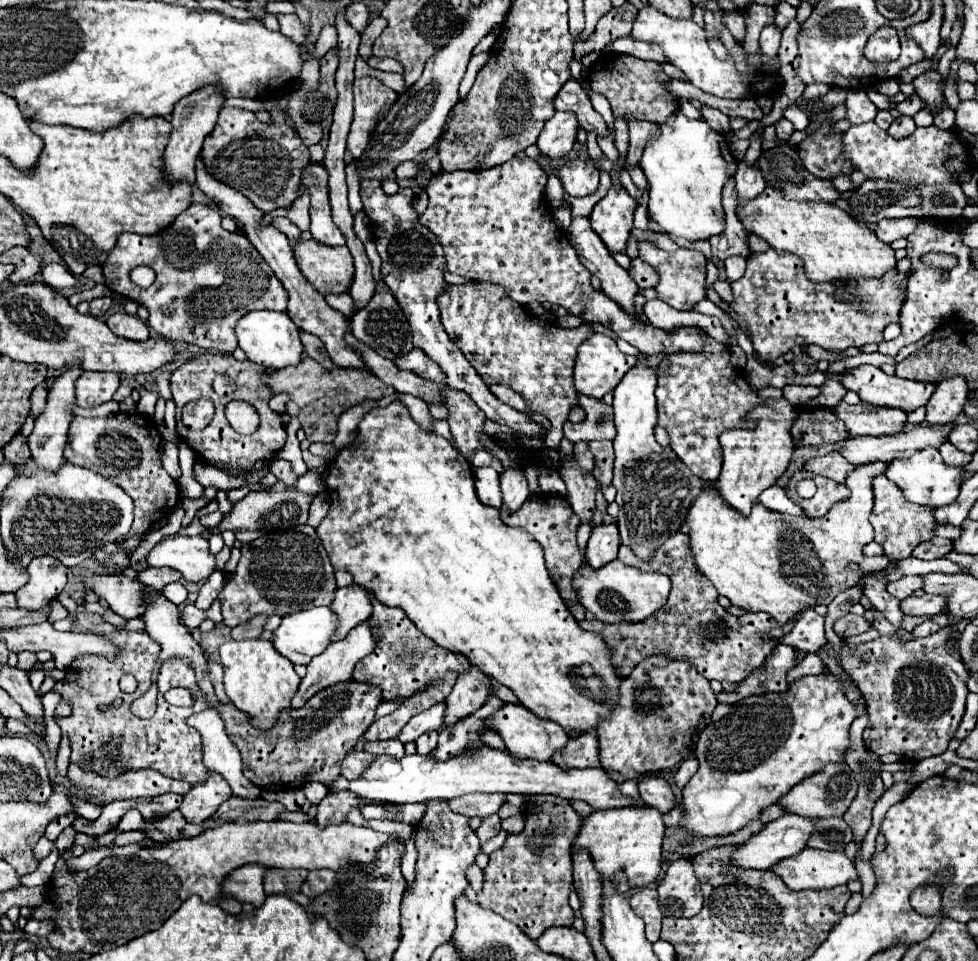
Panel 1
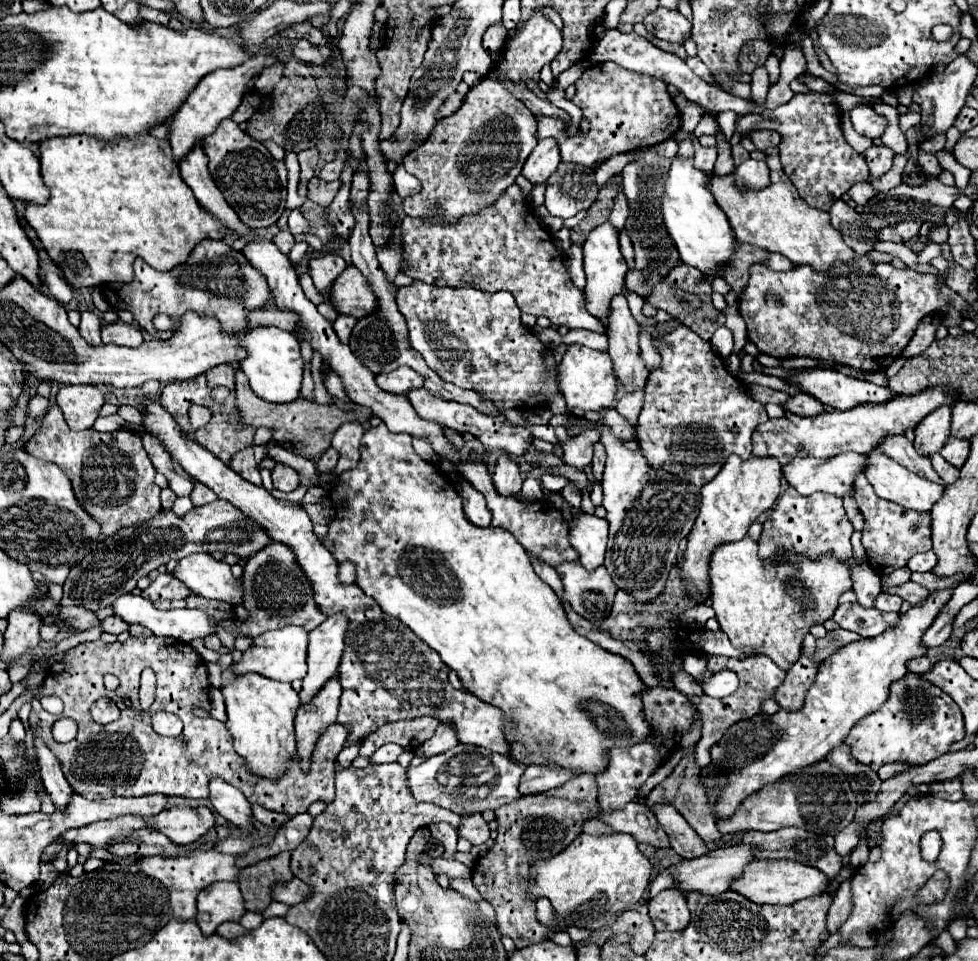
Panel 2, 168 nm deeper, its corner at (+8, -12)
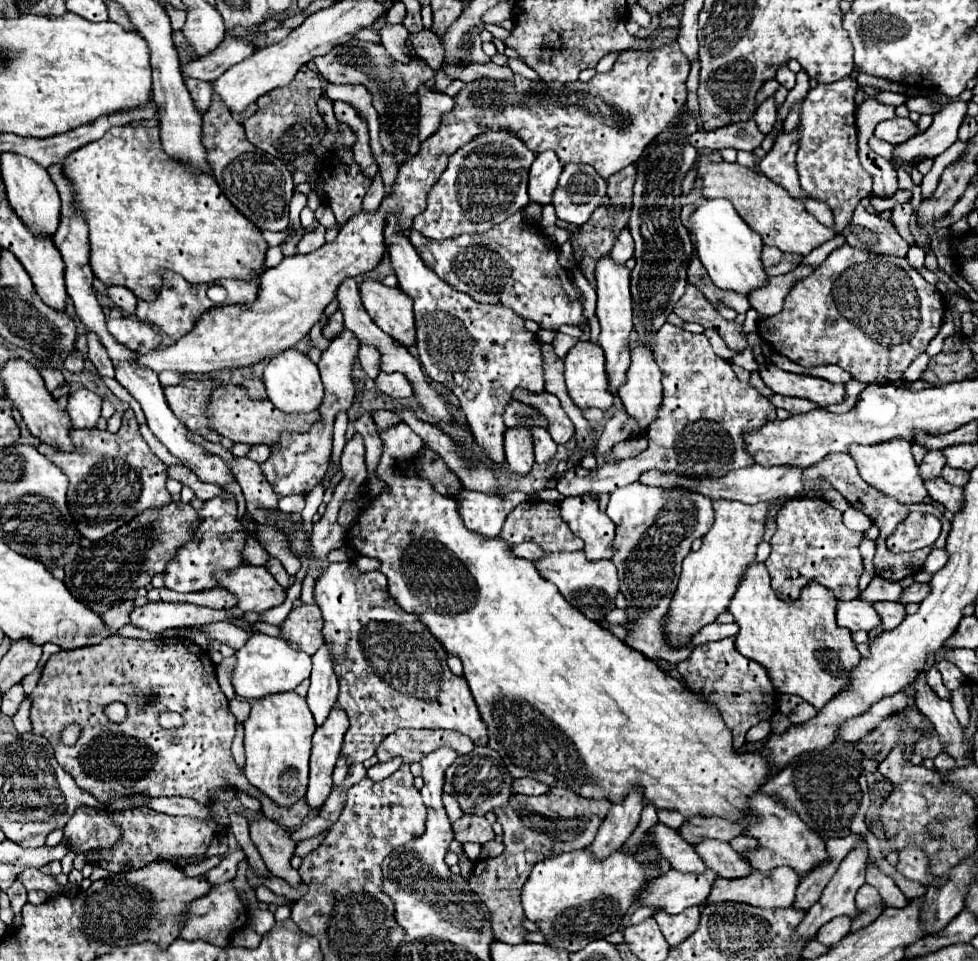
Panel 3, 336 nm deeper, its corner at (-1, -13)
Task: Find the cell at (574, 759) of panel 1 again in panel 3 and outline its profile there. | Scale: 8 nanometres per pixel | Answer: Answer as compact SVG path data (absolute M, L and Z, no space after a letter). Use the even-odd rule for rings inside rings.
M522 777L514 781L514 793L524 793L524 795L544 795L546 791L550 791L550 787L546 783L540 783L536 779L530 777Z

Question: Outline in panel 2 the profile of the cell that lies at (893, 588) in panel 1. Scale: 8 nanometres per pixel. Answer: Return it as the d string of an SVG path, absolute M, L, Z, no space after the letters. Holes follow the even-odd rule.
M879 594L875 600L875 608L883 610L883 612L899 612L901 604L903 604L903 600L893 594Z

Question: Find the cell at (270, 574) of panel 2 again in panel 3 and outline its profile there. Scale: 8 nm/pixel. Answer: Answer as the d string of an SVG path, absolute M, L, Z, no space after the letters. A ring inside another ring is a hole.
M302 603L300 607L294 607L288 613L286 621L280 625L280 631L288 641L296 643L302 651L314 655L314 651L324 643L320 607L316 603Z

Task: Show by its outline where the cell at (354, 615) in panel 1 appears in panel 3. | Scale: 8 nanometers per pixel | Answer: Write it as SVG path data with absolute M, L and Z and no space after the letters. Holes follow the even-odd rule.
M324 643L312 655L312 675L310 675L310 689L308 689L308 707L316 719L316 725L322 725L336 705L338 697L338 679L334 673L334 659L332 647Z

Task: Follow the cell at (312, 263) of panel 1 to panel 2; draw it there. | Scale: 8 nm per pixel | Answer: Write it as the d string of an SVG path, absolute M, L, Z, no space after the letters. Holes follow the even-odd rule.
M347 266L345 272L335 280L331 288L331 298L327 302L337 312L353 314L357 320L377 310L377 298L373 298L369 282L365 282L365 276L355 266Z

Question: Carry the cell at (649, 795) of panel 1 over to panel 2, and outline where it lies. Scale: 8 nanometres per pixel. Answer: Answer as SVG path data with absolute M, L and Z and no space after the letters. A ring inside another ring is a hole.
M657 804L653 806L653 812L667 832L671 840L671 848L681 856L681 858L697 858L701 854L707 854L707 844L699 838L699 834L687 824L687 820L669 804Z

